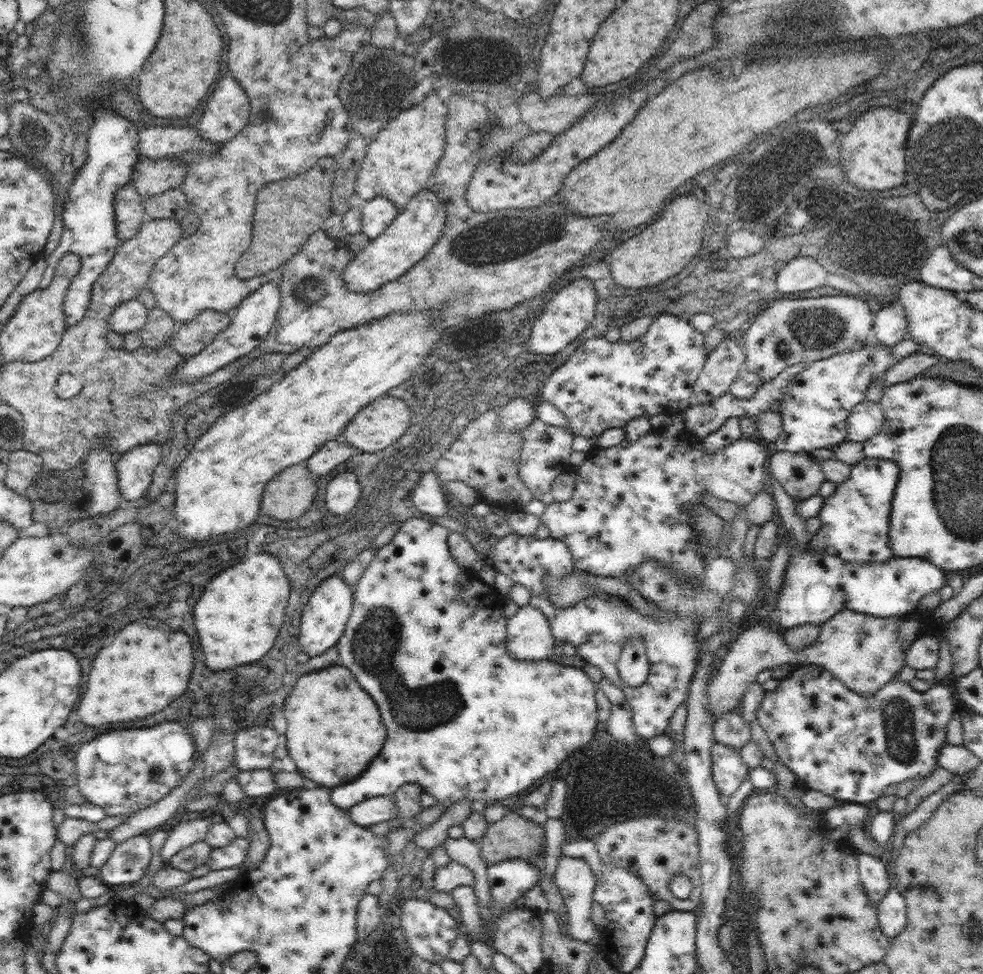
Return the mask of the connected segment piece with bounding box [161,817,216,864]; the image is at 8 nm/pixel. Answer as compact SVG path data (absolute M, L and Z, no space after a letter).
M203 817L195 820L180 822L168 832L168 840L161 849L161 857L164 862L171 864L172 858L180 850L192 846L192 844L204 841L206 833L216 819Z

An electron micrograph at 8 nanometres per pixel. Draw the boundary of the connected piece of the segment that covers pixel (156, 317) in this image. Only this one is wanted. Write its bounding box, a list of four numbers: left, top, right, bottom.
[138,305,176,349]

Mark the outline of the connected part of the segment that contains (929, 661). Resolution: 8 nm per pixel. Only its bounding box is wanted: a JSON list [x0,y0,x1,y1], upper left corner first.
[905,633,939,671]

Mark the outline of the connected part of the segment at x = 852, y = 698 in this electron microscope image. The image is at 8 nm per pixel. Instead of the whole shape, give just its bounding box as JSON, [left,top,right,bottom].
[756,664,958,805]

